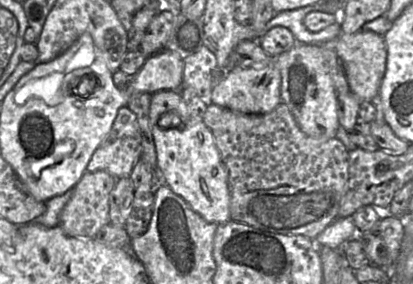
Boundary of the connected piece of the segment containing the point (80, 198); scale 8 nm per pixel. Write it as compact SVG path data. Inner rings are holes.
M106 171L85 172L72 189L72 195L59 216L59 227L69 236L95 239L97 232L110 223L109 197L117 178Z

